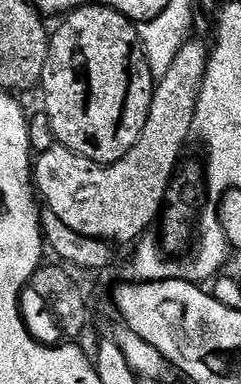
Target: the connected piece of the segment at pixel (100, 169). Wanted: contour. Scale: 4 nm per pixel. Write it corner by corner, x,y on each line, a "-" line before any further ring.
194,42
184,44
168,73
157,80
144,133
123,159
109,165
93,163
67,147
56,145
33,160
32,182
41,202
68,229
119,245
141,240
153,223
155,226
166,201
170,179
183,158
182,150
190,135
192,139
198,94
210,60
210,47

